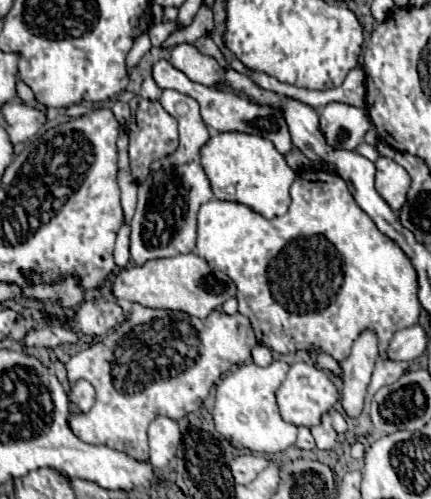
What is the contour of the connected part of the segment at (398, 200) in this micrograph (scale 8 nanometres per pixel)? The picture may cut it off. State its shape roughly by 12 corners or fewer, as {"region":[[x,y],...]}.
{"region":[[376,160],[376,190],[394,212],[404,206],[408,172],[394,160]]}

